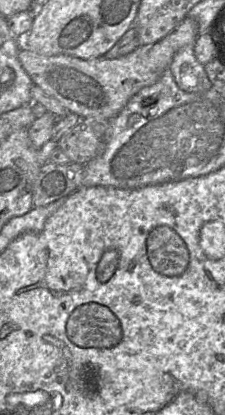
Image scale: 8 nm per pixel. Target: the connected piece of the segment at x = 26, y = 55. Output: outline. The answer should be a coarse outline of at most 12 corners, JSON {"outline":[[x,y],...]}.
{"outline":[[165,38],[118,58],[20,48],[34,85],[80,118],[109,120],[157,82],[181,48]]}

